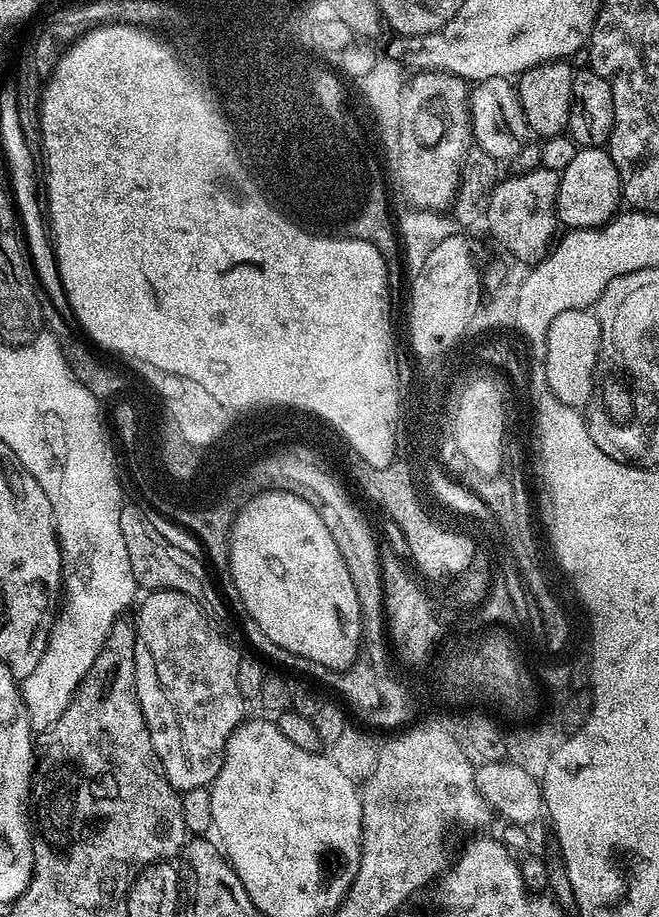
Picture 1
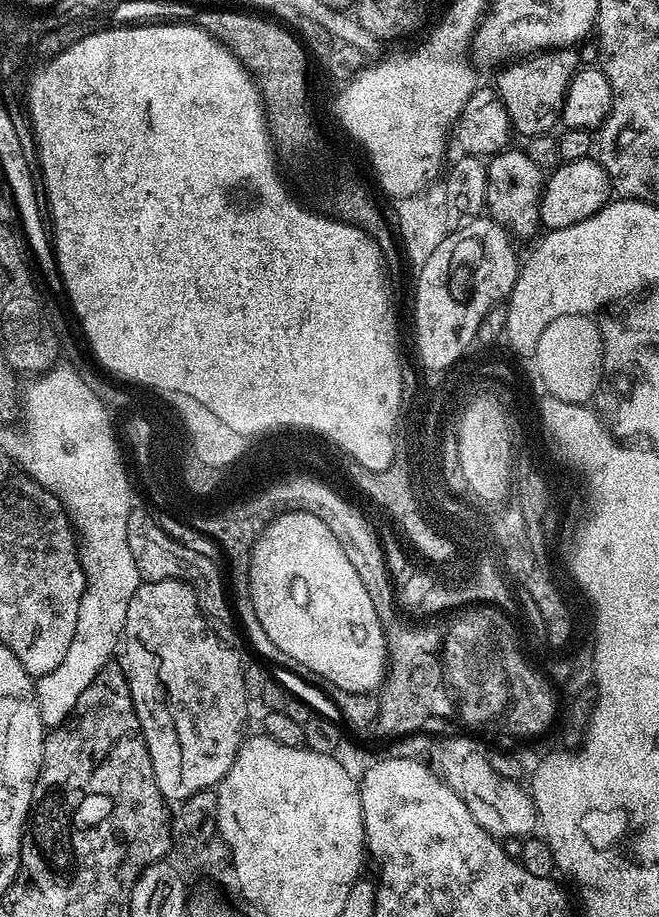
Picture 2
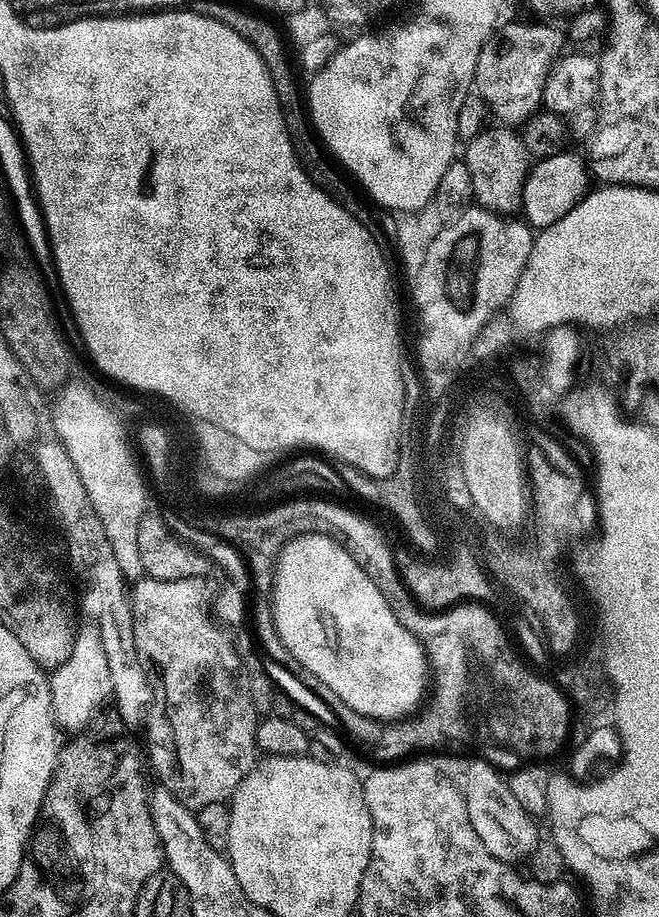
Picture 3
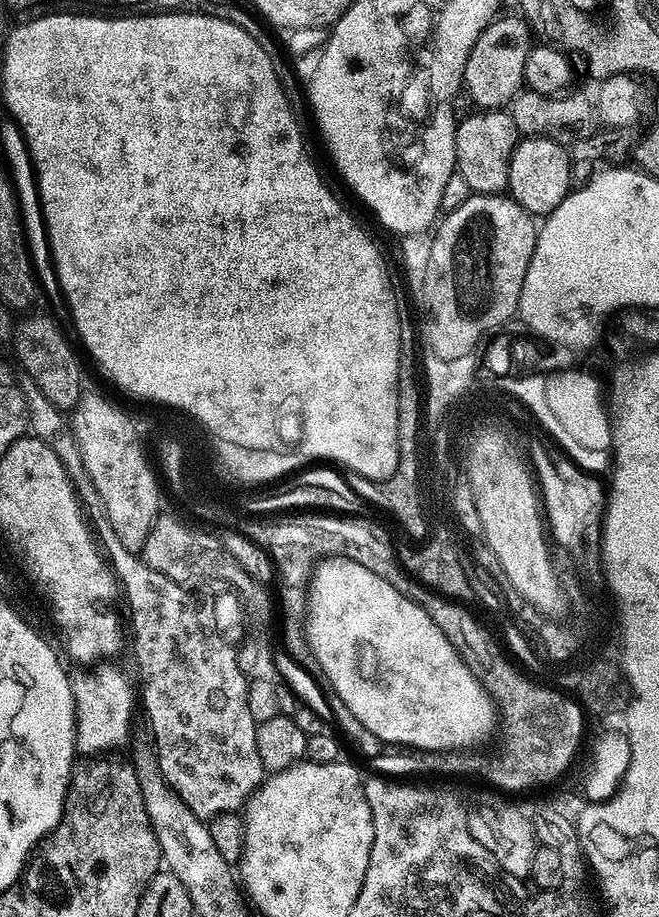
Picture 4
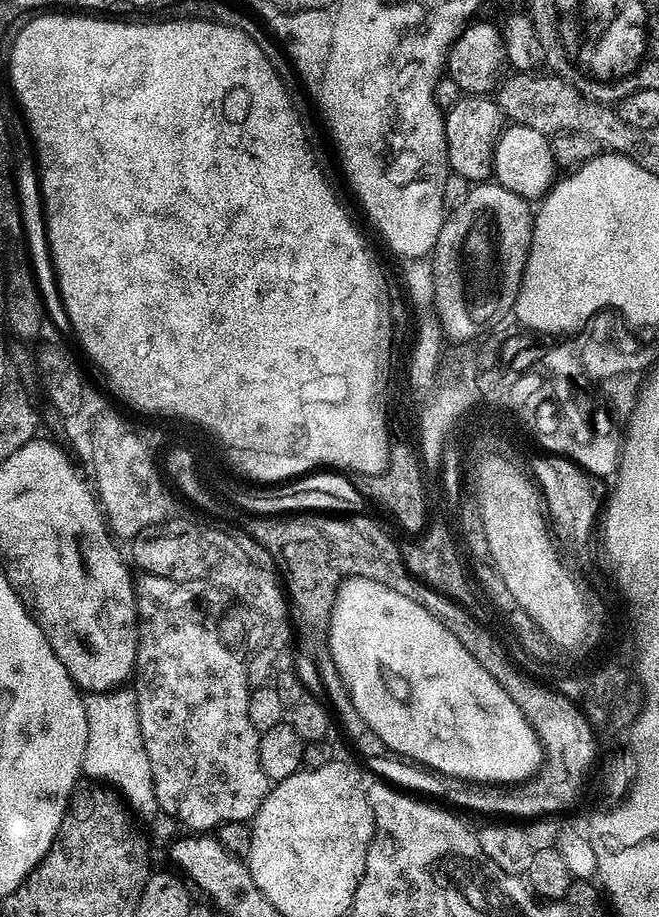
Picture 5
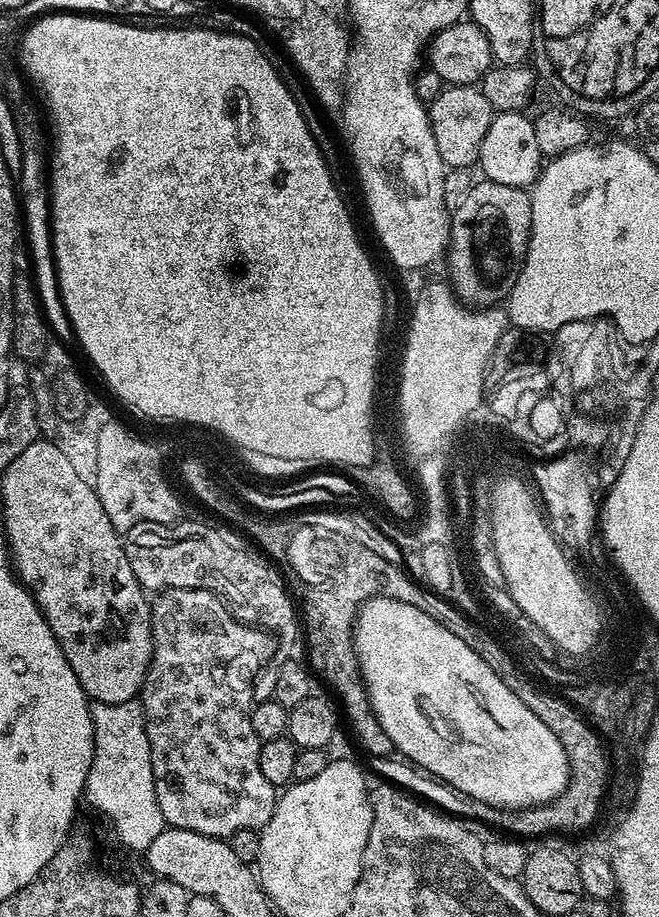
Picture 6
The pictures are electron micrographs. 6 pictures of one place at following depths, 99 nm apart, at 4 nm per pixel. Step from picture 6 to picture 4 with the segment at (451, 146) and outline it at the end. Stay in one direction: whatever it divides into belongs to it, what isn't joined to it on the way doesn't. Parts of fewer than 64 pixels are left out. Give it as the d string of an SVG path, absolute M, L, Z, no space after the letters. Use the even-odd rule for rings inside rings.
M476 110L456 126L456 171L466 178L473 194L494 196L503 193L510 178L510 158L518 143L514 118L508 110Z

